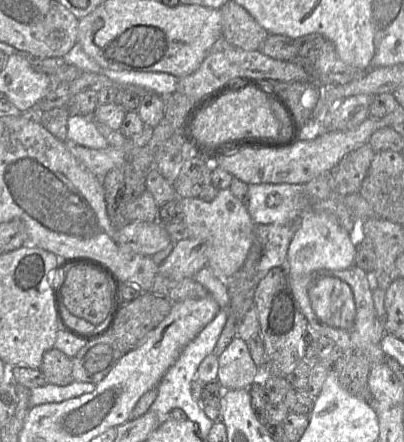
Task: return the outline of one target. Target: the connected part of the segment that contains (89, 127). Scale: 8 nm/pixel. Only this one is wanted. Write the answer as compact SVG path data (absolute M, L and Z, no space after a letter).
M69 115L67 142L92 149L104 149L109 146L109 143L98 131L95 121L90 117L92 116Z

